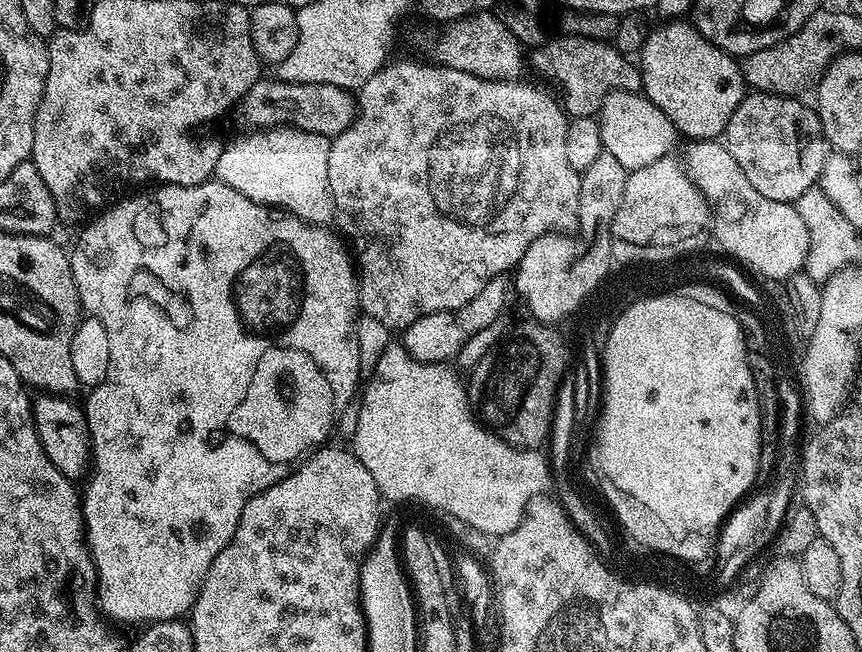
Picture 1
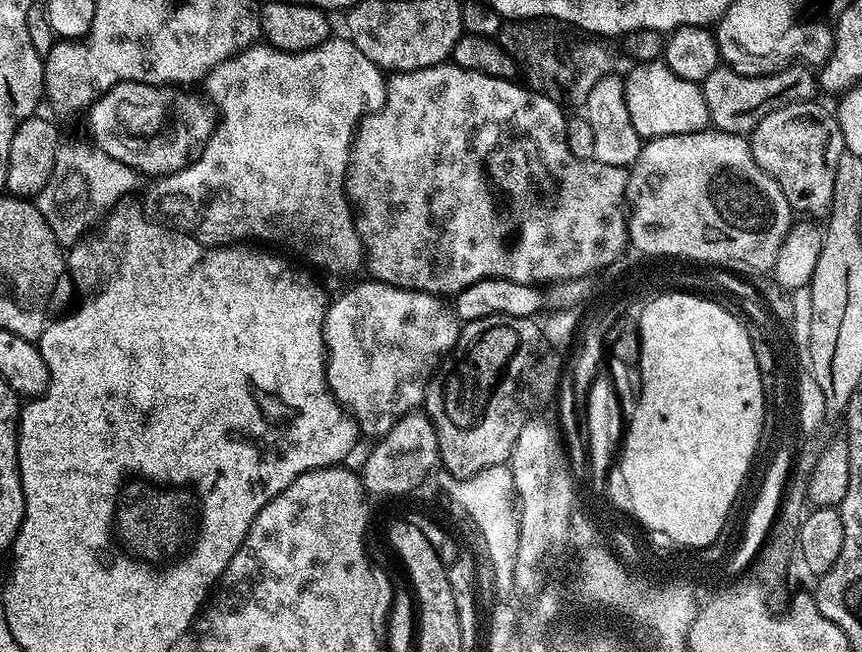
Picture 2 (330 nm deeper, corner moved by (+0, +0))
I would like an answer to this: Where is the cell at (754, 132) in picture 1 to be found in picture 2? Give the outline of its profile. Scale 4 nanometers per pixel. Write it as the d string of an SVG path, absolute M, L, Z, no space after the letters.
M805 102L802 104L787 104L762 118L757 122L755 128L750 133L750 143L754 162L778 182L782 194L788 199L788 204L792 207L793 213L800 214L805 212L805 217L816 218L812 216L827 217L830 210L830 202L834 198L834 169L838 167L838 158L846 150L842 130L837 122L835 115L828 112L817 102Z

